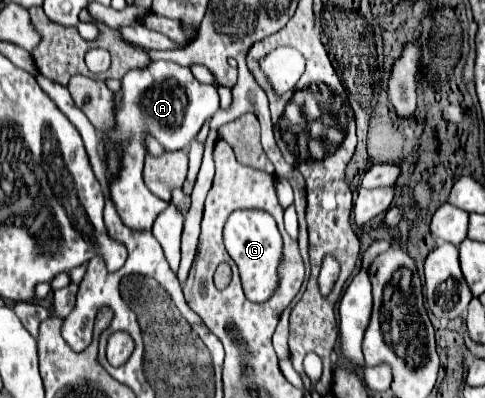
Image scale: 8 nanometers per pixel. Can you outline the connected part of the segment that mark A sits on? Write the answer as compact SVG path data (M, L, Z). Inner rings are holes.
M150 62L144 68L128 70L120 80L122 88L114 92L116 100L116 124L102 136L102 148L108 152L112 144L122 148L120 170L110 178L110 200L124 220L126 226L134 230L150 230L154 218L168 206L168 202L156 198L142 180L144 158L148 154L146 136L154 136L164 150L182 150L186 148L202 124L212 118L212 114L220 108L216 86L202 84L194 78L190 68L172 64L172 62Z

